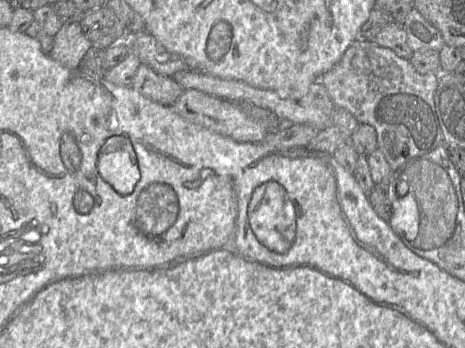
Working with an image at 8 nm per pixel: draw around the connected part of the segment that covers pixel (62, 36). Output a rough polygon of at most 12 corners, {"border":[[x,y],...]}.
{"border":[[79,22],[63,23],[49,56],[77,69],[92,43]]}

